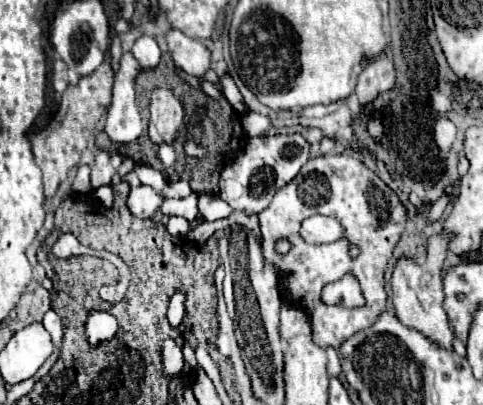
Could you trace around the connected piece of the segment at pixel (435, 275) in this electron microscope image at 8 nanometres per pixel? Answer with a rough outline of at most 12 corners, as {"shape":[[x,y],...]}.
{"shape":[[452,234],[429,239],[420,266],[400,258],[392,274],[396,318],[452,350],[442,308]]}

